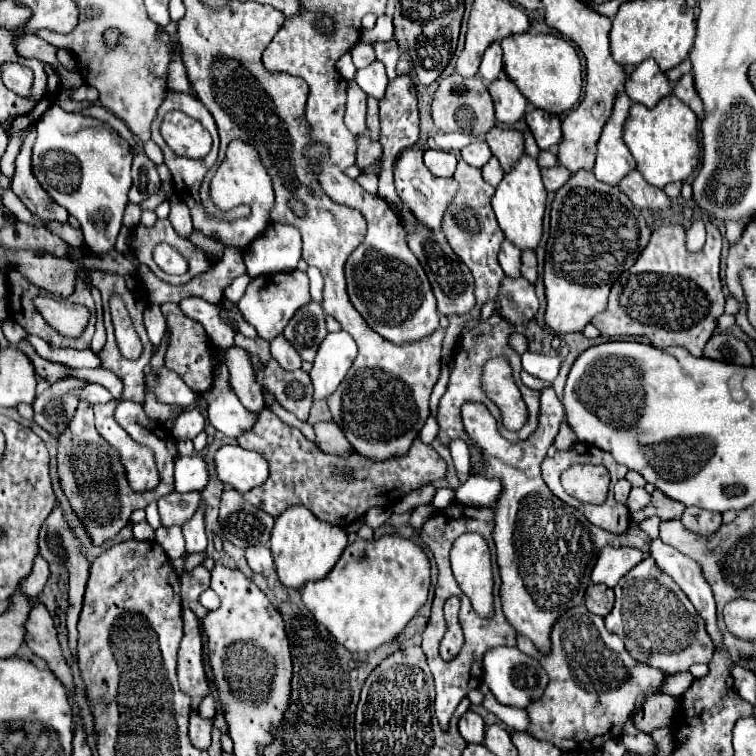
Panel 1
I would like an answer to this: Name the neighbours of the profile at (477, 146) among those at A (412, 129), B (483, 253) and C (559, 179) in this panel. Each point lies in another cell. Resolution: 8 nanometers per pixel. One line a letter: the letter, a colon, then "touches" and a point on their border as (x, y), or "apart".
A: apart
B: touches (468, 163)
C: apart

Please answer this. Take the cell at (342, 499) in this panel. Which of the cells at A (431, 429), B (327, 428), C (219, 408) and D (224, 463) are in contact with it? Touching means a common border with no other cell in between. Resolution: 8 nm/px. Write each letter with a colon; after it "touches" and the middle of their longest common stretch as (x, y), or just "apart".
A: touches (423, 440)
B: touches (331, 453)
C: touches (249, 428)
D: touches (263, 457)

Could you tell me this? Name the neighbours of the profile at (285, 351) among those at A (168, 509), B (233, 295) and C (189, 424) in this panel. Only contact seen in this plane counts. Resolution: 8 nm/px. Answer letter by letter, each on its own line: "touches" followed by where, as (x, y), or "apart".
A: apart
B: apart
C: apart

